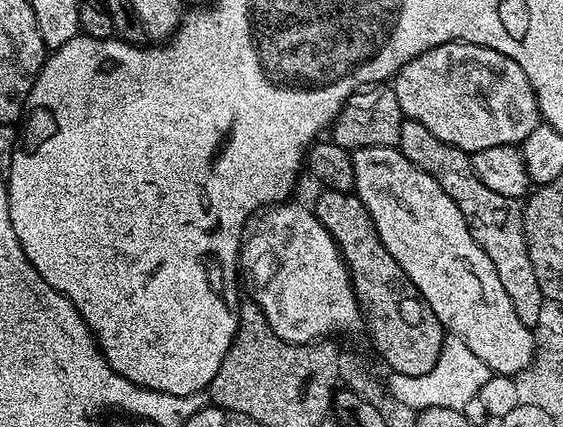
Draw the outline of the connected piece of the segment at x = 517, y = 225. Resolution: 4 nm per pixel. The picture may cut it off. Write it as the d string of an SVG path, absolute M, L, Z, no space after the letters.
M405 119L398 144L401 153L414 161L418 169L430 173L442 189L462 209L462 217L466 217L466 225L482 245L482 253L494 261L494 269L498 269L498 277L502 281L502 289L506 289L506 297L514 305L514 313L524 325L535 328L538 313L545 301L542 289L538 285L538 277L534 273L534 265L530 265L530 253L524 236L524 213L521 204L510 197L502 197L502 193L494 193L494 189L482 185L478 181L478 173L474 173L469 152L458 149L454 145L446 145L446 141L438 141L426 125L418 125L418 121Z

